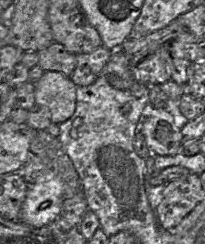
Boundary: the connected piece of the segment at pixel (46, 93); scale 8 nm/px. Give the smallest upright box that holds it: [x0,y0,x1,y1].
[34,71,76,123]

